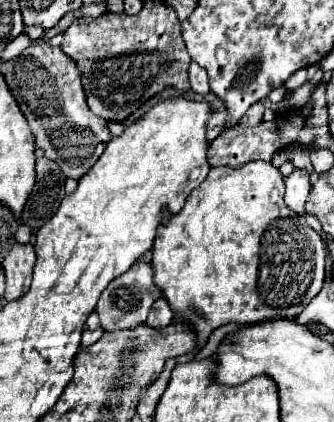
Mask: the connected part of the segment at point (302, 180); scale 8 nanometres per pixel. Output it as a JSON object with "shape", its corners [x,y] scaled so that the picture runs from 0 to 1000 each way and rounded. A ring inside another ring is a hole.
{"shape":[[[883,403],[853,422],[853,483],[889,502],[913,502],[913,479],[925,464],[925,412],[919,403]]]}

